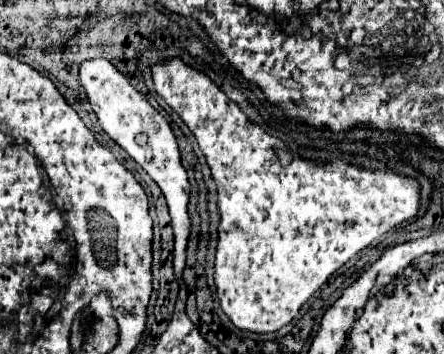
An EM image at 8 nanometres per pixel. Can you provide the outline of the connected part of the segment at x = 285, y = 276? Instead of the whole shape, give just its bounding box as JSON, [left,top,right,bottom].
[151,57,421,333]

